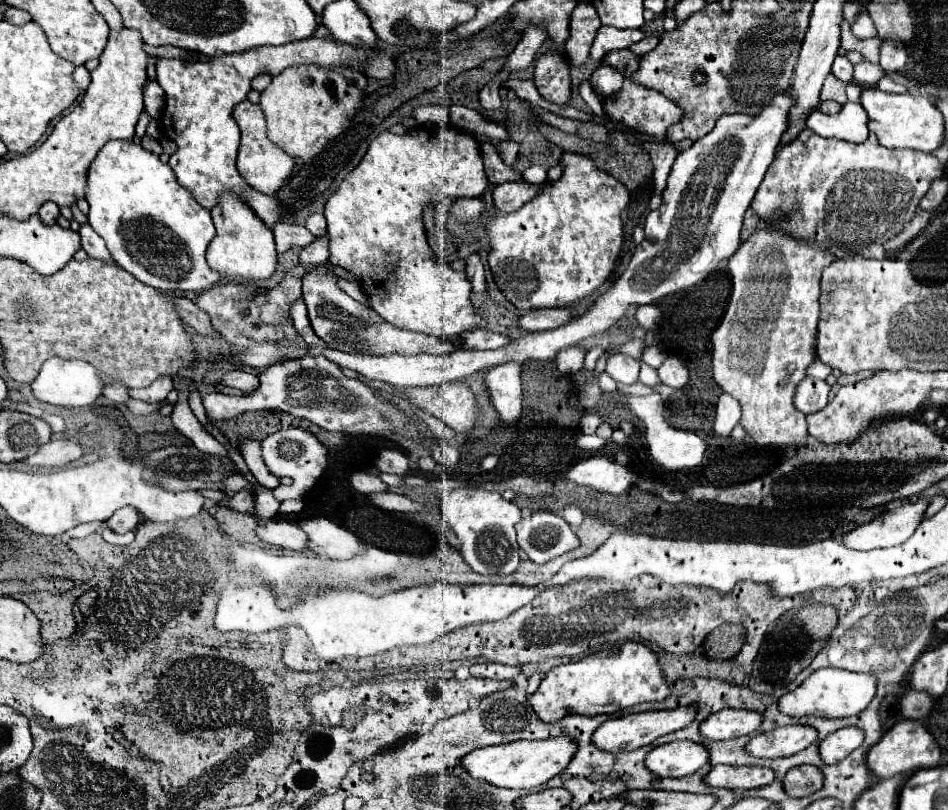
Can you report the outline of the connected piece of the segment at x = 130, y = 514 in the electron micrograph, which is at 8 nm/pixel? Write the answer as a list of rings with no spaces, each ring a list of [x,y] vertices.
[[[126,506],[126,508],[120,508],[110,520],[108,520],[108,526],[116,532],[116,534],[126,534],[130,530],[134,530],[138,524],[140,524],[140,512],[132,506]]]

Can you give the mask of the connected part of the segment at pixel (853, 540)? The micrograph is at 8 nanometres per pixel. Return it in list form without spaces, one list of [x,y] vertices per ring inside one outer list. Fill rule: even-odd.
[[[920,496],[916,502],[892,502],[880,516],[854,528],[842,540],[856,550],[898,546],[914,534],[924,518],[928,502],[928,496]]]

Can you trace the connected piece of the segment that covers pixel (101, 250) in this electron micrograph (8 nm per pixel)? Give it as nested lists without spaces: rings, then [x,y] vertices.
[[[82,224],[82,226],[80,226],[80,236],[82,236],[82,248],[86,250],[88,256],[98,258],[98,260],[104,260],[104,262],[106,262],[106,260],[112,260],[108,248],[106,248],[106,244],[104,244],[104,240],[92,230],[90,224]]]

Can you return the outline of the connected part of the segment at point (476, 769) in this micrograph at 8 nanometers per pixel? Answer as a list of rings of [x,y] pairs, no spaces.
[[[554,736],[554,738],[546,738],[546,740],[514,740],[508,744],[500,744],[500,746],[486,746],[486,748],[478,748],[474,752],[470,752],[464,760],[462,766],[478,780],[488,780],[490,784],[496,786],[504,786],[504,788],[536,788],[546,784],[550,778],[554,778],[556,774],[560,774],[570,760],[574,758],[578,750],[578,742],[572,736]]]

